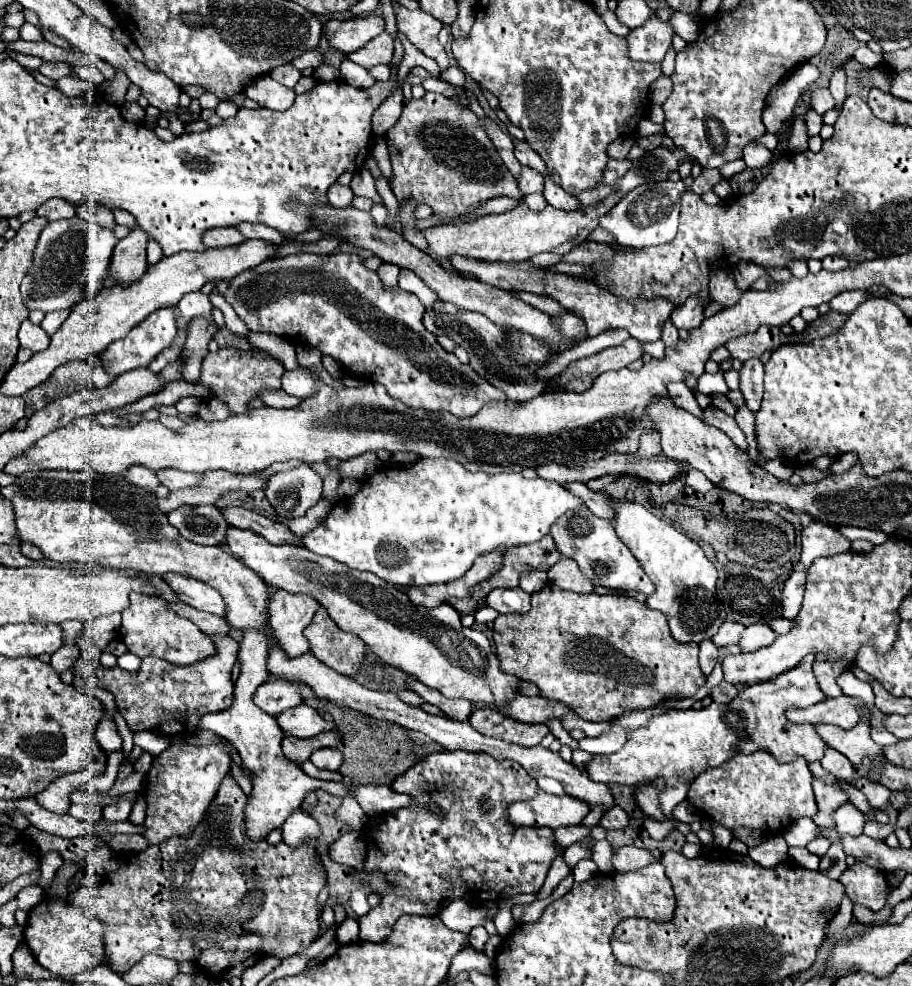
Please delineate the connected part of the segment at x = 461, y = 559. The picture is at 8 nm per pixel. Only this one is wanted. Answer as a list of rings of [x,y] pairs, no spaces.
[[[419,458],[411,466],[389,466],[375,472],[353,498],[335,502],[329,516],[315,530],[305,534],[303,544],[319,556],[329,556],[351,568],[373,572],[399,588],[447,584],[461,578],[477,556],[503,546],[515,548],[541,540],[549,534],[551,524],[575,506],[581,506],[579,498],[565,486],[543,478],[529,480],[521,472],[469,472],[453,458]]]

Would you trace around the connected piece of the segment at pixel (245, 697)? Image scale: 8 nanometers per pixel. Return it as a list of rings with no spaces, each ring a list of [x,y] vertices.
[[[249,628],[243,632],[243,640],[239,644],[239,654],[237,662],[241,664],[241,676],[235,682],[235,698],[229,710],[213,712],[213,714],[203,714],[199,718],[199,728],[201,730],[211,730],[223,738],[227,738],[239,752],[243,766],[247,770],[255,770],[255,782],[253,782],[253,794],[249,796],[247,802],[247,834],[251,838],[265,838],[273,828],[281,828],[285,818],[301,806],[303,798],[309,792],[315,790],[327,790],[337,796],[347,794],[347,786],[337,784],[337,782],[323,782],[307,776],[299,766],[291,766],[283,758],[281,752],[281,740],[283,740],[283,730],[279,728],[277,720],[271,714],[265,714],[259,706],[253,702],[255,690],[269,678],[267,670],[267,634],[263,628]]]

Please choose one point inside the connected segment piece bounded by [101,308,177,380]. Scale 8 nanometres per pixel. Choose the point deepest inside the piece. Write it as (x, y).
(138, 349)

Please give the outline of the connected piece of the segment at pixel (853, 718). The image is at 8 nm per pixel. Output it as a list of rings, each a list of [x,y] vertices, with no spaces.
[[[841,696],[835,700],[817,702],[805,710],[791,706],[785,716],[793,724],[835,724],[839,728],[853,728],[861,720],[859,710],[869,710],[861,700]]]

